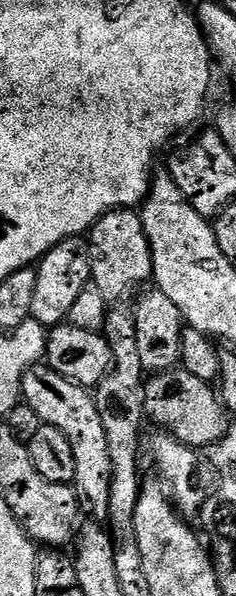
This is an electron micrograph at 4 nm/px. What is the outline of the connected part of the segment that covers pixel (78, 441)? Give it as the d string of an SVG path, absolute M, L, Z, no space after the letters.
M35 364L29 372L22 377L22 398L25 405L40 416L43 424L52 428L60 428L64 436L68 436L68 444L72 444L72 457L76 460L76 476L73 487L78 495L78 505L83 515L89 516L95 523L105 523L110 517L110 468L111 460L108 456L108 436L104 433L104 423L100 421L100 412L94 403L94 395L89 389L56 372L48 364Z

